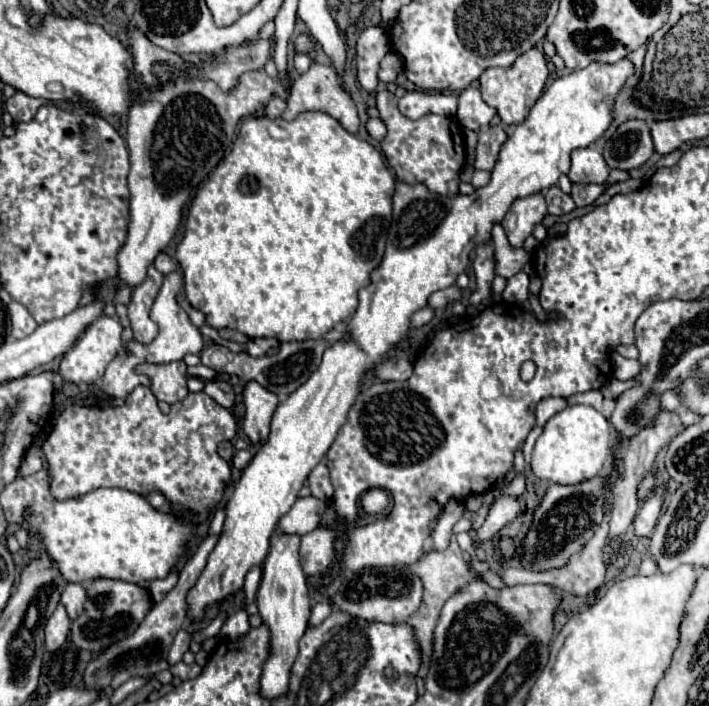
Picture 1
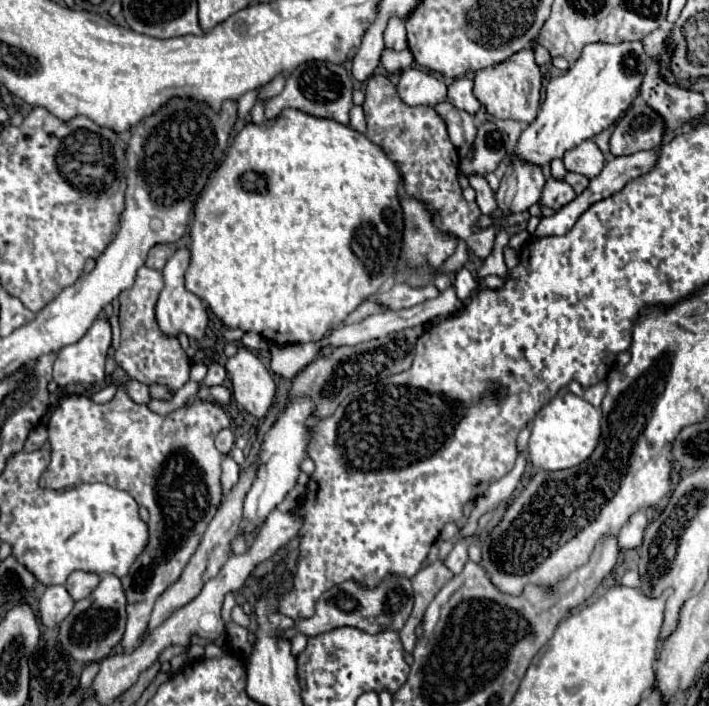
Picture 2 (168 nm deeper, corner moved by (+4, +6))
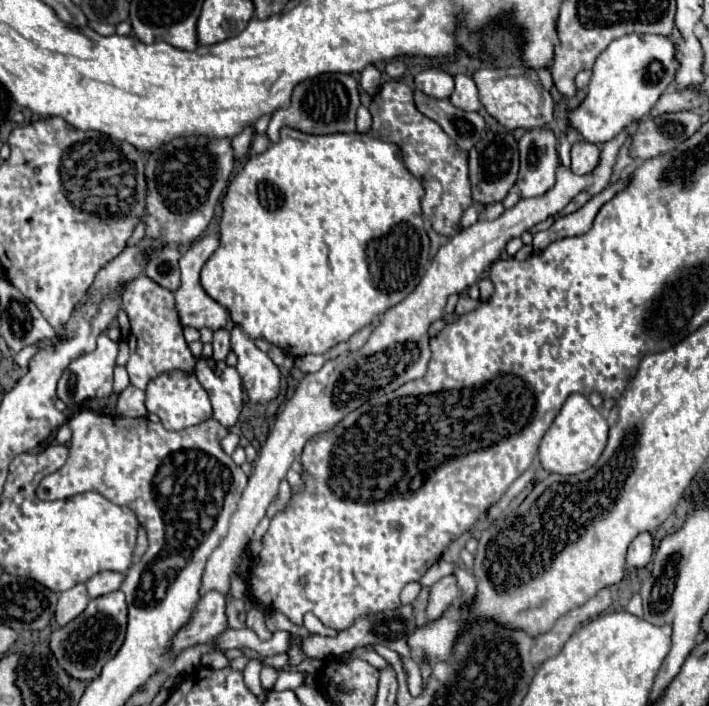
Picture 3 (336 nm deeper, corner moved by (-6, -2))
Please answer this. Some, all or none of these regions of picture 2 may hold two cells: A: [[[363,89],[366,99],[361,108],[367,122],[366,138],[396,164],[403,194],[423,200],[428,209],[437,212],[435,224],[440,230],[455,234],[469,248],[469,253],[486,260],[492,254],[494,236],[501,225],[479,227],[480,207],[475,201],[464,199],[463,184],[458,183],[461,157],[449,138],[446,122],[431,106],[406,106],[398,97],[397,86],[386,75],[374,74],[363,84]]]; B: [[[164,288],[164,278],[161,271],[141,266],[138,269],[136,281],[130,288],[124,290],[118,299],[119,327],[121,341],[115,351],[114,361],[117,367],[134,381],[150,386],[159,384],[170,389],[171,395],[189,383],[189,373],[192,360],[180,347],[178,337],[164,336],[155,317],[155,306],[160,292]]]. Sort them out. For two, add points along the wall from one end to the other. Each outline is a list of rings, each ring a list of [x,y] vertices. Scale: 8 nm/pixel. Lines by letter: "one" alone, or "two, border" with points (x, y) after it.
A: one
B: one

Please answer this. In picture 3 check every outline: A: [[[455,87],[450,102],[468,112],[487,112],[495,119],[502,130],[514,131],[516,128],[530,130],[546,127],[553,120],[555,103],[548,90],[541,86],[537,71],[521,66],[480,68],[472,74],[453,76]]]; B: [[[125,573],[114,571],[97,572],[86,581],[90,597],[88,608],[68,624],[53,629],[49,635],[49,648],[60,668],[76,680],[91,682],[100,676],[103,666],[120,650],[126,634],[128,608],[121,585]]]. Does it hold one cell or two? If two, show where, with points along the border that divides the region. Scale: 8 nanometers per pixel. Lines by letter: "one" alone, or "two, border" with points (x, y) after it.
A: two, border (471, 77), (477, 88), (479, 102), (483, 109)
B: two, border (120, 589), (105, 594), (90, 599)

